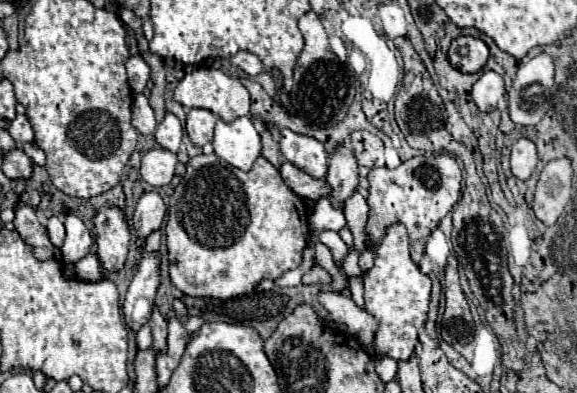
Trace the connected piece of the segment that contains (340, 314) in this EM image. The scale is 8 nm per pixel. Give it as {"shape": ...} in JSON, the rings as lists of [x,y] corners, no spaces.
{"shape":[[[320,293],[320,303],[324,305],[324,309],[330,313],[332,321],[336,323],[344,323],[346,331],[352,333],[360,345],[372,355],[372,335],[376,335],[376,319],[372,319],[372,315],[358,307],[348,295],[344,293]]]}

